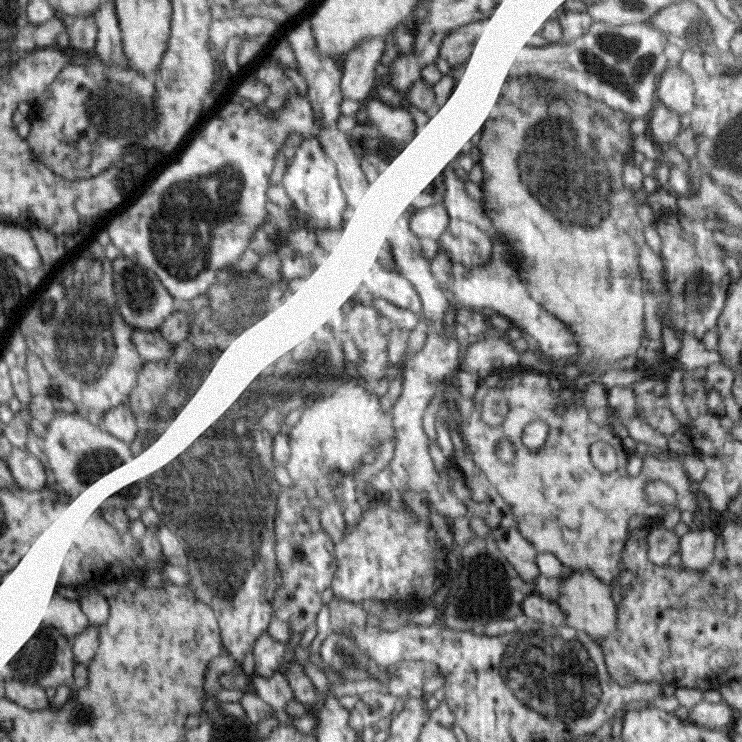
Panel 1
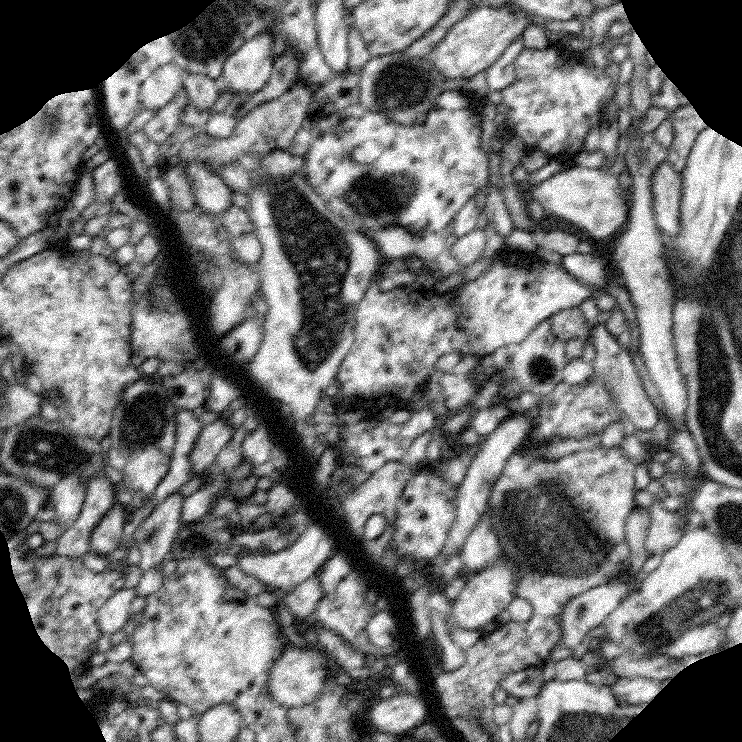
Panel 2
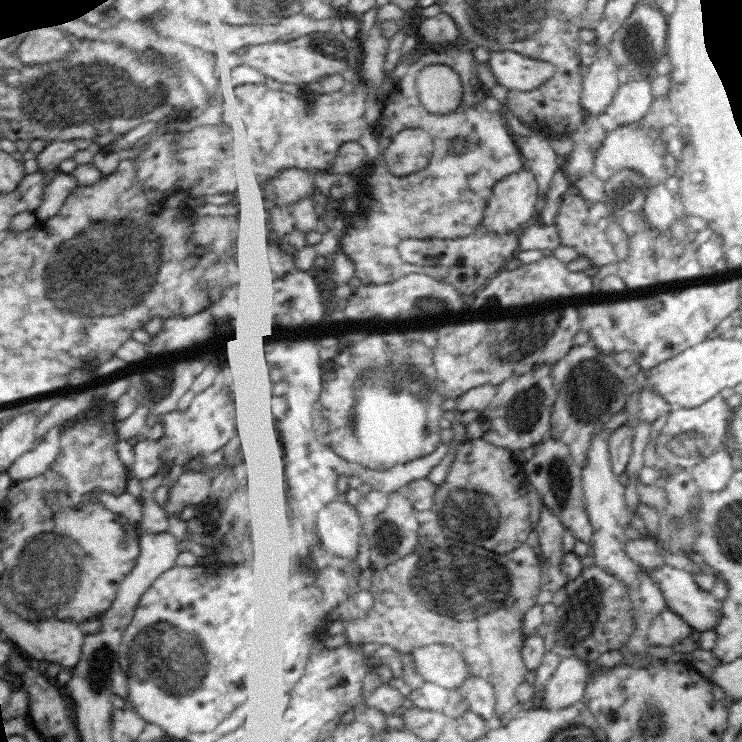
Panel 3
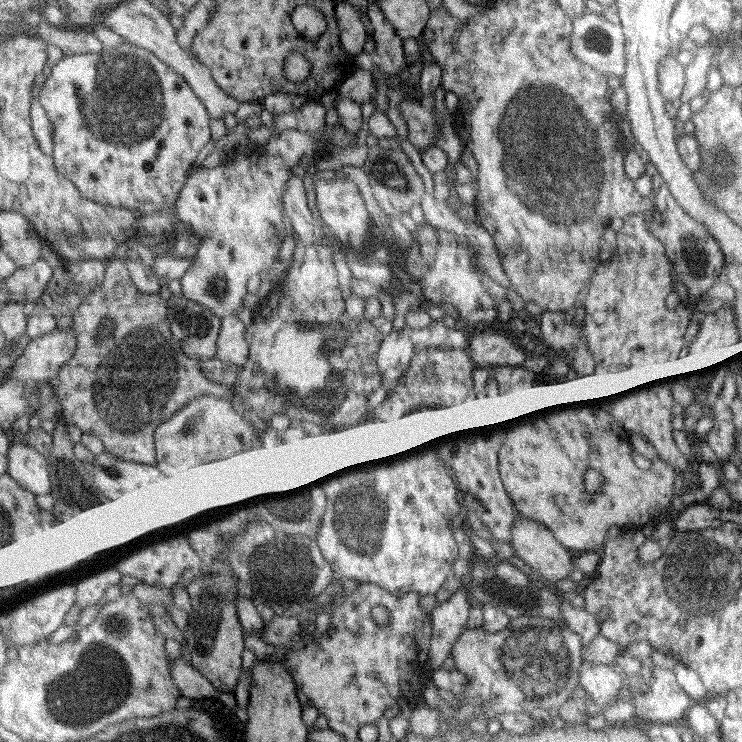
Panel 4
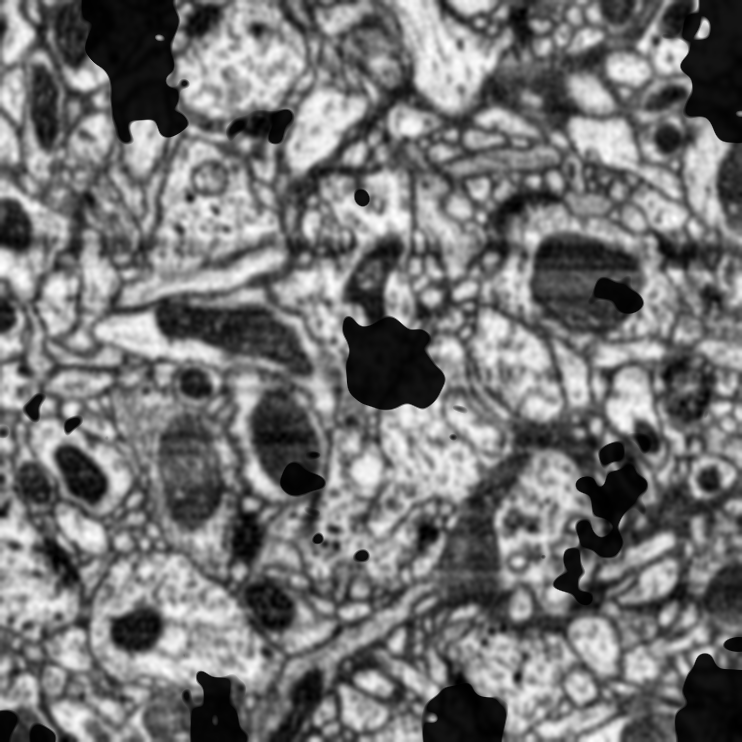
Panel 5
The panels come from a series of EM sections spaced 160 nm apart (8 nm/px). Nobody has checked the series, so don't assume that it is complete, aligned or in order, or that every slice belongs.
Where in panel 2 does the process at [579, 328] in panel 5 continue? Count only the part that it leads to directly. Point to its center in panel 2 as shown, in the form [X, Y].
[560, 522]

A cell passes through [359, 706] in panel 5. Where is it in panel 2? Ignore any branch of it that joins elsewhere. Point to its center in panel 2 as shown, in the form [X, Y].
[99, 500]

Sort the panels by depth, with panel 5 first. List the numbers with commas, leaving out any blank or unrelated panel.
5, 2, 1, 4, 3

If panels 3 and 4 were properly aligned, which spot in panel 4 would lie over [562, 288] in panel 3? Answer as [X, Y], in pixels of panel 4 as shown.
[432, 557]

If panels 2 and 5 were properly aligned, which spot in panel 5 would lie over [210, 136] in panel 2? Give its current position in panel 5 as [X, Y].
[88, 353]

